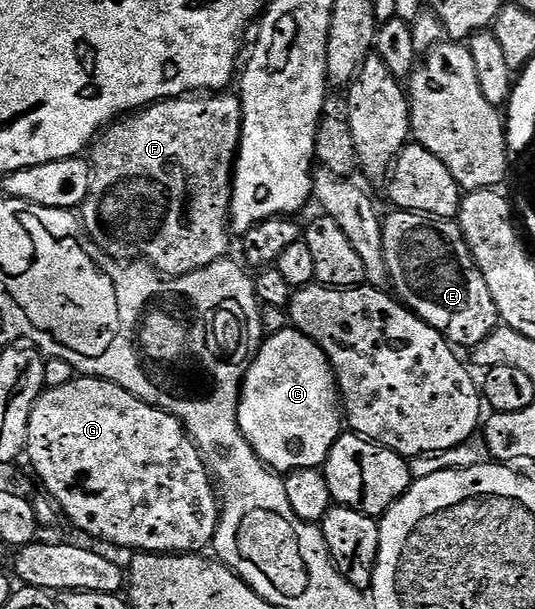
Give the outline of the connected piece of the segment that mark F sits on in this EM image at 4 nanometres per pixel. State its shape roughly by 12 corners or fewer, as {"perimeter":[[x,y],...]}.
{"perimeter":[[188,95],[94,142],[87,233],[180,277],[228,256],[243,102]]}

